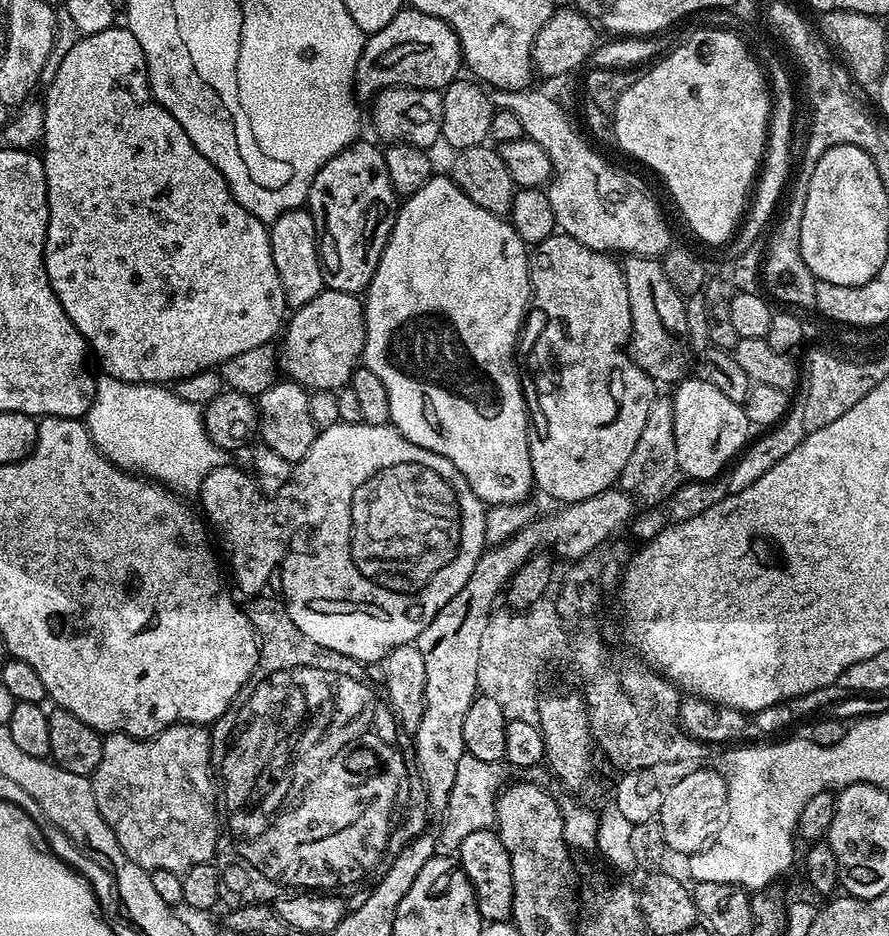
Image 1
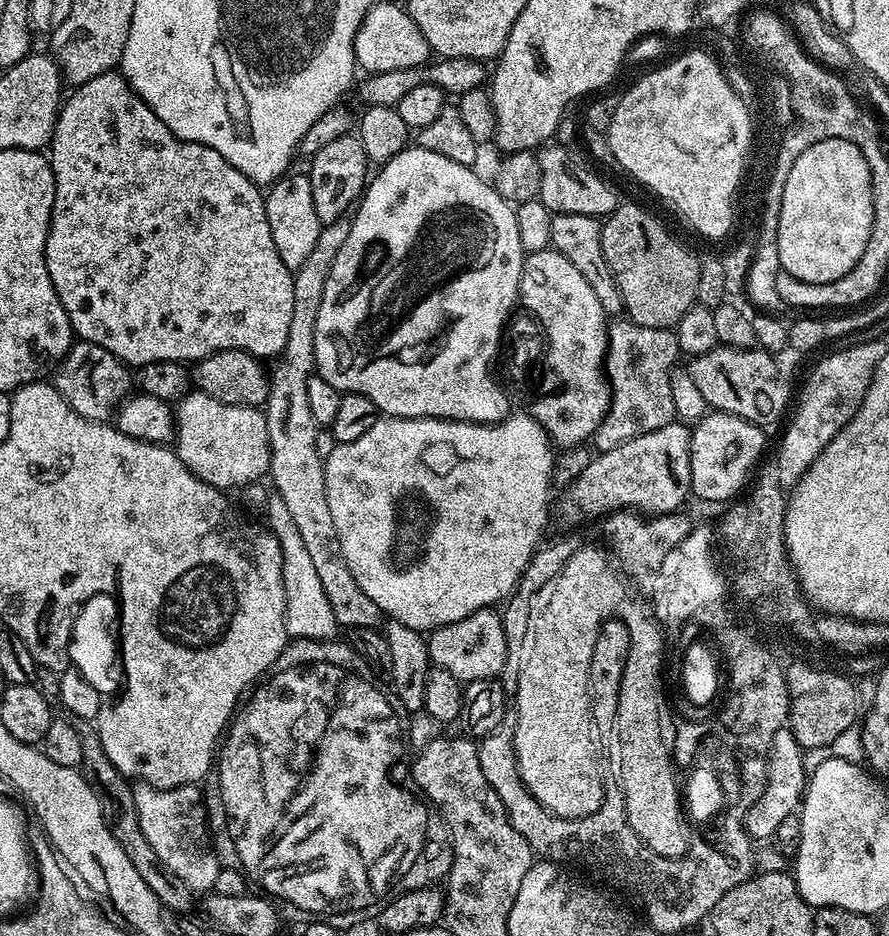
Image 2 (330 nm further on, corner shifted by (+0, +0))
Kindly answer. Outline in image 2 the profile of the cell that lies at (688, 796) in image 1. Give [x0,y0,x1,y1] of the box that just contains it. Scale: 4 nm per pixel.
[744,726,806,841]

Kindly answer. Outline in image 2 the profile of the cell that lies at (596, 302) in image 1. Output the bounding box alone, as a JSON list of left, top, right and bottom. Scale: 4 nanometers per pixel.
[518,246,612,450]

